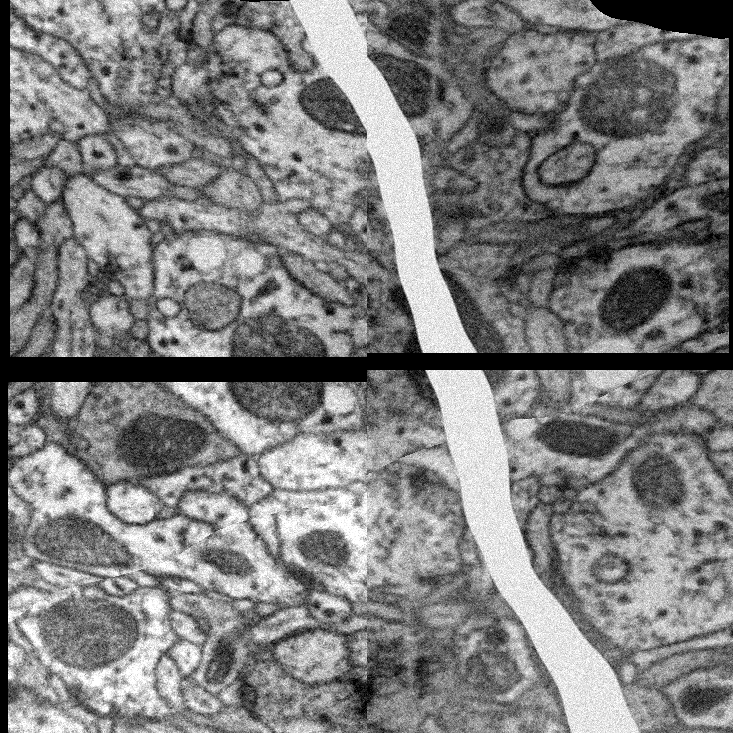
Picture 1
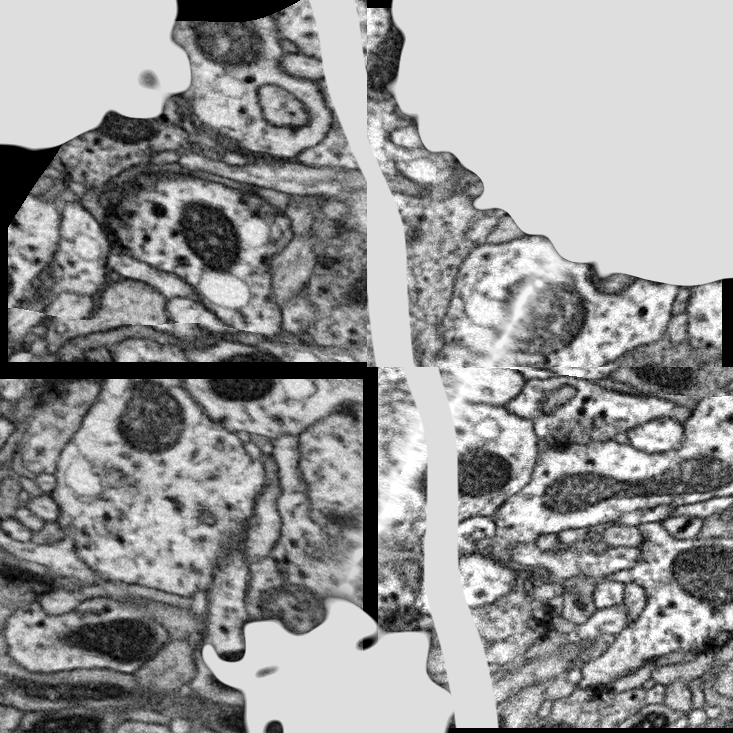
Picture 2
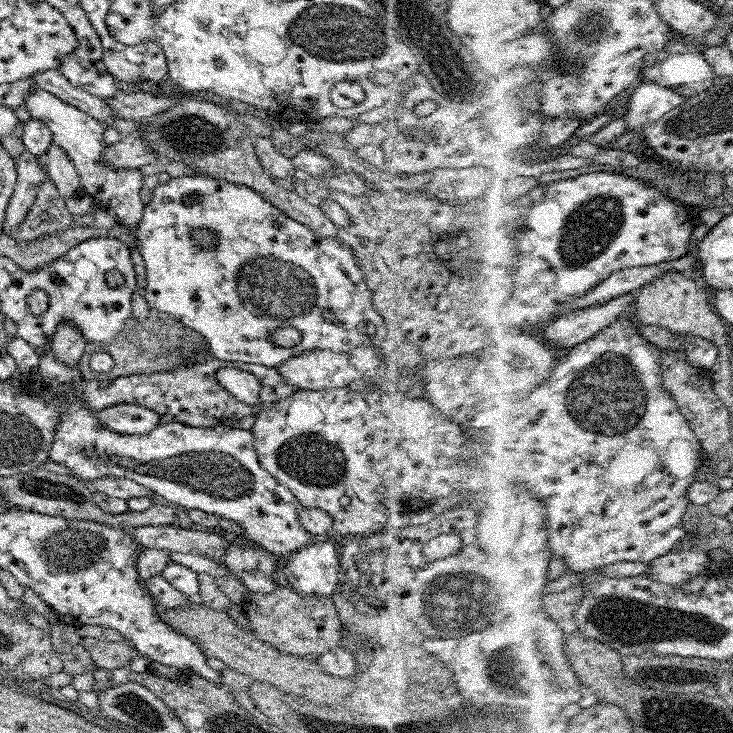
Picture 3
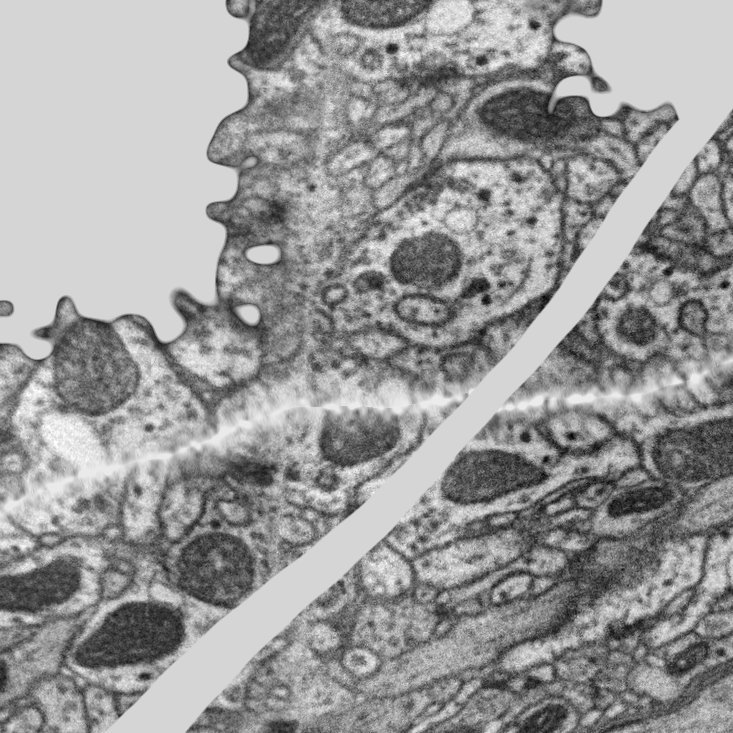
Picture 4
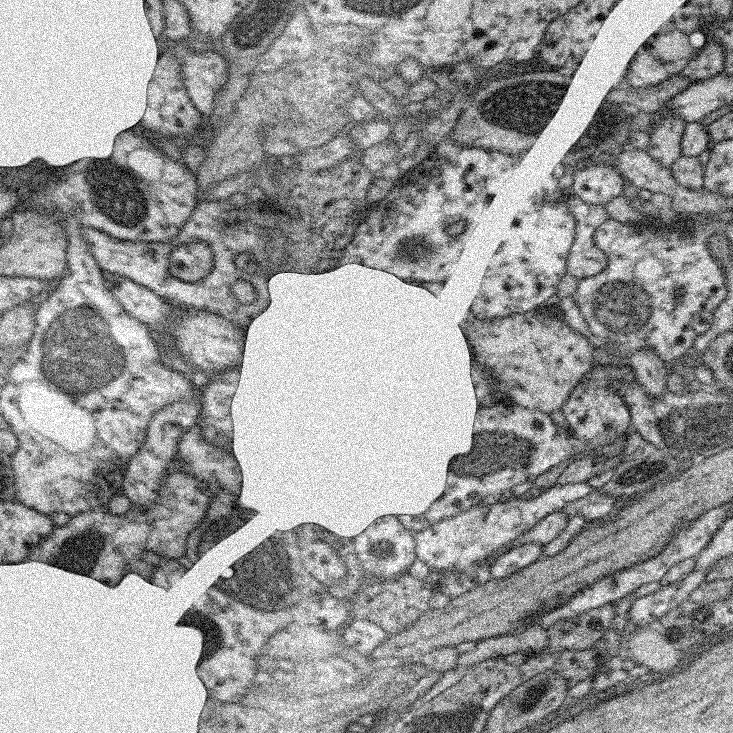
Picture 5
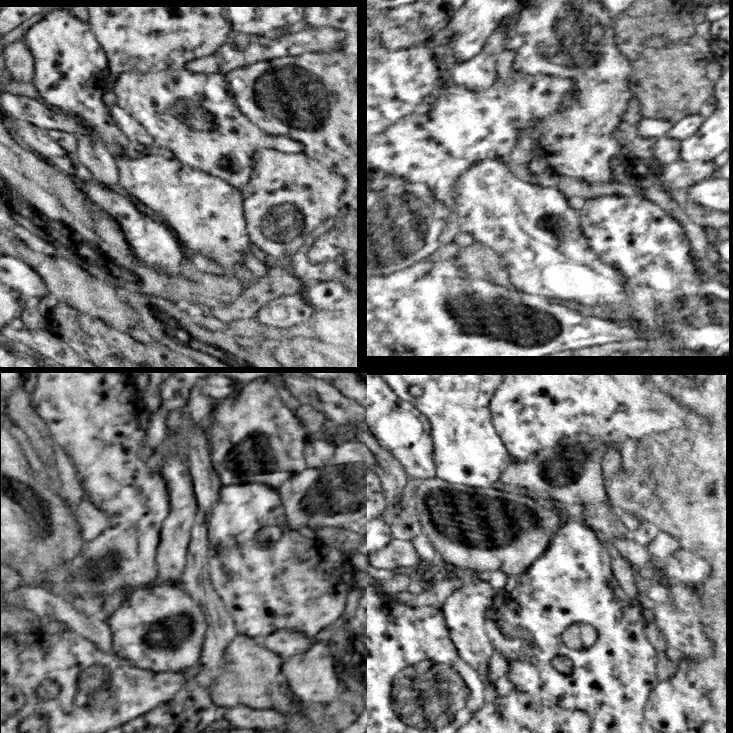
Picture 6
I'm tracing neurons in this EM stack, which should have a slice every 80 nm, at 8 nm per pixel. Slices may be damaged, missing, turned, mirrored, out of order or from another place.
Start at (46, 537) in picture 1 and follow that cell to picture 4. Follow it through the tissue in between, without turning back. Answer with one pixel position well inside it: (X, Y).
(484, 473)

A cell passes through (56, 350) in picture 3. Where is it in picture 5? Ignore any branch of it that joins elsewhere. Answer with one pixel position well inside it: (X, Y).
(651, 373)

